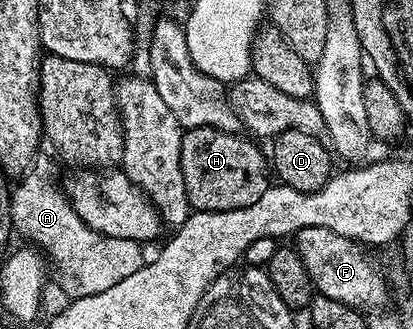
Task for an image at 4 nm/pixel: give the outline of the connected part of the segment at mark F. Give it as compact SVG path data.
M311 227L297 232L295 246L314 288L333 301L343 301L343 305L366 309L377 303L385 295L385 275L377 268L377 263L368 255L366 248L355 239L348 239L332 229Z

